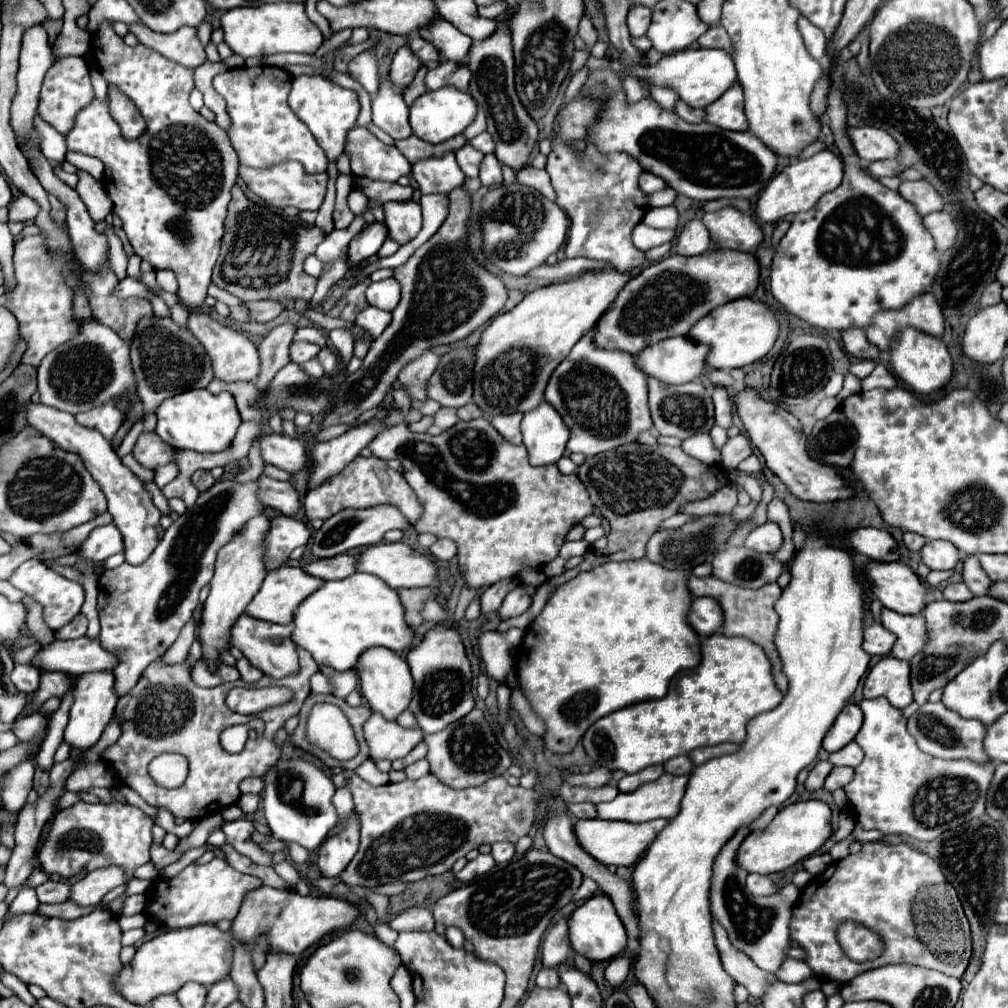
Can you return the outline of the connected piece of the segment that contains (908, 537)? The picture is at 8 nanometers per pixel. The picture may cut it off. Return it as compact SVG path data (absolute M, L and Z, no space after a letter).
M905 532L905 534L903 534L903 544L905 544L909 550L921 550L923 544L925 544L925 538L919 536L919 534Z

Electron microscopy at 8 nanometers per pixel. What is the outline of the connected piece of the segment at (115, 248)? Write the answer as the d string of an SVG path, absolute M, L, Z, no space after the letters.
M107 226L107 230L105 230L105 234L107 234L107 238L109 238L109 252L111 252L111 268L115 270L115 274L123 280L127 274L125 274L125 270L127 270L127 256L125 256L125 252L123 252L123 246L121 246L121 242L119 242L119 238L117 238L117 234L113 232L113 228L111 226Z

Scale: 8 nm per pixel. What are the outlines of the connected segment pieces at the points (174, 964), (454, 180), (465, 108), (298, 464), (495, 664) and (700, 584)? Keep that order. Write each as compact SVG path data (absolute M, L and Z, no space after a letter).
M199 924L183 930L171 930L159 934L137 948L131 964L125 964L115 976L113 984L119 994L131 1004L147 1006L155 996L175 994L185 982L197 982L211 986L217 980L229 976L233 960L233 938L229 932L221 932L213 924Z
M455 150L443 152L443 156L431 156L427 160L415 162L413 178L417 180L423 194L431 192L447 194L465 180L463 170L455 160Z
M439 88L435 92L431 90L425 92L413 102L409 124L413 128L413 134L419 136L421 140L431 142L431 144L441 144L461 134L475 120L475 116L477 116L477 104L467 92L457 92L455 88Z
M267 434L261 440L261 456L265 464L273 464L281 470L297 474L309 466L307 448L301 440L289 438L287 434Z
M511 628L507 632L488 631L479 638L479 654L491 678L503 682L511 668L511 648L523 640L524 630Z
M691 576L689 578L689 590L691 590L691 594L713 596L713 598L717 598L721 602L721 608L723 608L723 614L725 614L725 624L721 628L721 634L727 634L727 636L743 636L743 638L759 644L767 652L767 656L769 656L769 660L773 664L773 676L775 676L775 682L777 682L779 690L785 694L789 684L787 684L787 676L783 674L783 664L781 664L779 654L777 654L777 648L775 648L777 614L773 610L773 604L781 596L779 584L767 584L763 588L751 590L751 588L739 588L739 586L727 584L723 580L717 580L715 576L707 576L707 578Z

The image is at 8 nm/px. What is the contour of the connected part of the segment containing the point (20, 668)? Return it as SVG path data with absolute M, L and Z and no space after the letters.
M15 664L13 672L11 672L11 682L17 686L17 690L29 694L35 692L39 686L39 670L31 664Z

